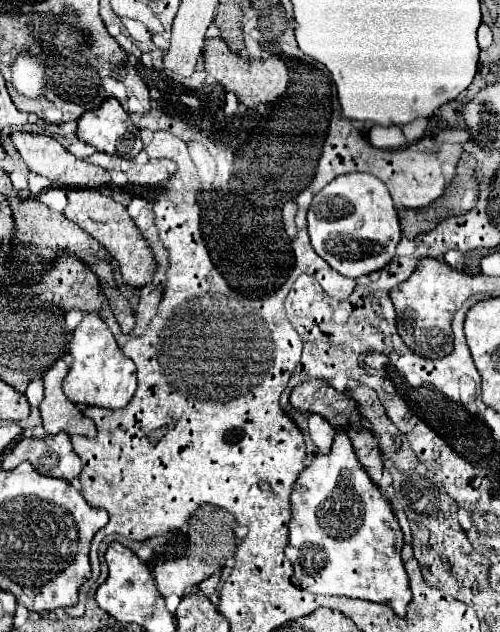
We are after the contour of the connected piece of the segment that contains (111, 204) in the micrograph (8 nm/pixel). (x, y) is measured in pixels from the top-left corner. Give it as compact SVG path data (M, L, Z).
M72 188L66 192L66 196L68 196L68 206L64 208L64 216L76 222L80 228L84 228L92 238L96 238L110 252L110 256L116 260L120 268L124 284L134 288L148 284L156 268L154 254L148 246L148 240L144 240L144 236L128 216L128 210L114 198L104 196L102 192L92 188Z

